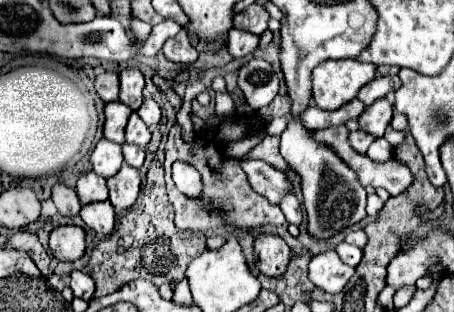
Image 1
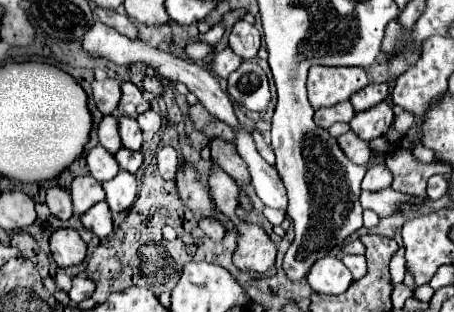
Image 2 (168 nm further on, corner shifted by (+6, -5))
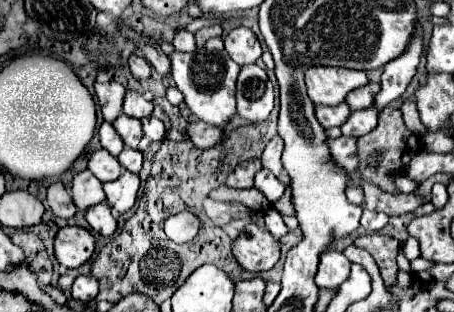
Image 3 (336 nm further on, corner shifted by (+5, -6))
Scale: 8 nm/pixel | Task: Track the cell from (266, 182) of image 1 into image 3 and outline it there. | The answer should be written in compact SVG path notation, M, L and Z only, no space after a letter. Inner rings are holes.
M193 122L187 126L187 136L197 148L213 148L217 144L223 144L225 130L219 130L217 126L207 126L205 122Z

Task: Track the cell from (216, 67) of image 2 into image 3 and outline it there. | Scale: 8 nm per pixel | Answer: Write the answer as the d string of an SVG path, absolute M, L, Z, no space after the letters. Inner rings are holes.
M199 48L189 54L173 52L169 58L173 80L177 88L183 92L185 104L191 108L191 112L199 120L223 128L235 114L235 80L241 66L235 64L225 50L207 52L205 48Z

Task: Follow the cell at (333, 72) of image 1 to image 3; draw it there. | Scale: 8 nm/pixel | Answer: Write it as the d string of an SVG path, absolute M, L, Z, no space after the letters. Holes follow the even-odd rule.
M313 66L305 72L305 84L315 105L337 106L351 90L369 84L369 80L361 70Z

